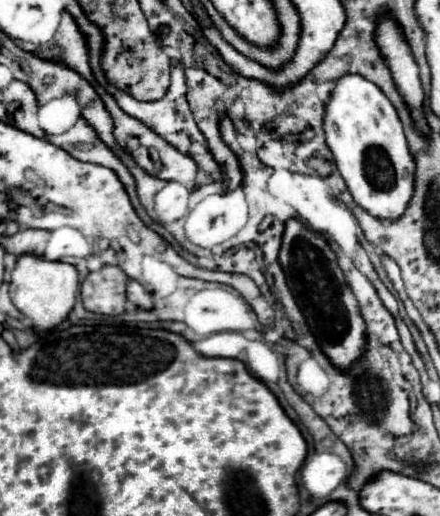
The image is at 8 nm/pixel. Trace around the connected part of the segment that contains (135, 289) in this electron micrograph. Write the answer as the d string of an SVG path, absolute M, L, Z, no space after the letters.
M129 281L127 295L129 295L129 301L131 301L133 305L137 305L139 309L153 309L151 295L149 295L137 281Z

